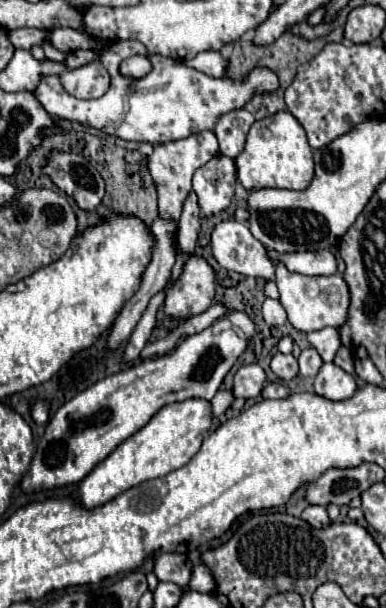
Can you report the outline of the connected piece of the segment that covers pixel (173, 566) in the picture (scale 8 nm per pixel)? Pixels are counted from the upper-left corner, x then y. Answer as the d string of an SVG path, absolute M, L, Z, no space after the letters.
M164 552L154 558L154 574L158 580L168 580L178 584L184 592L188 590L188 578L192 576L192 562L186 554Z

